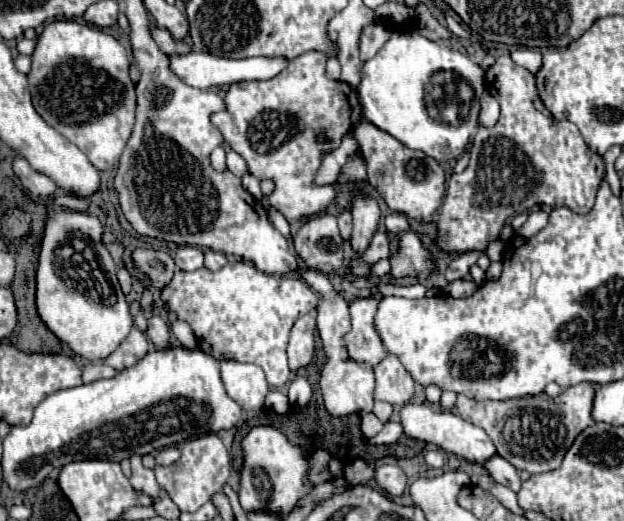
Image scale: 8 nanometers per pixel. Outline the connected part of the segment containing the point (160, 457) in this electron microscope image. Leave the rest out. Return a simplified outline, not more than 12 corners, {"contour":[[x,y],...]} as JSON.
{"contour":[[178,447],[156,453],[158,465],[172,465],[180,459]]}

